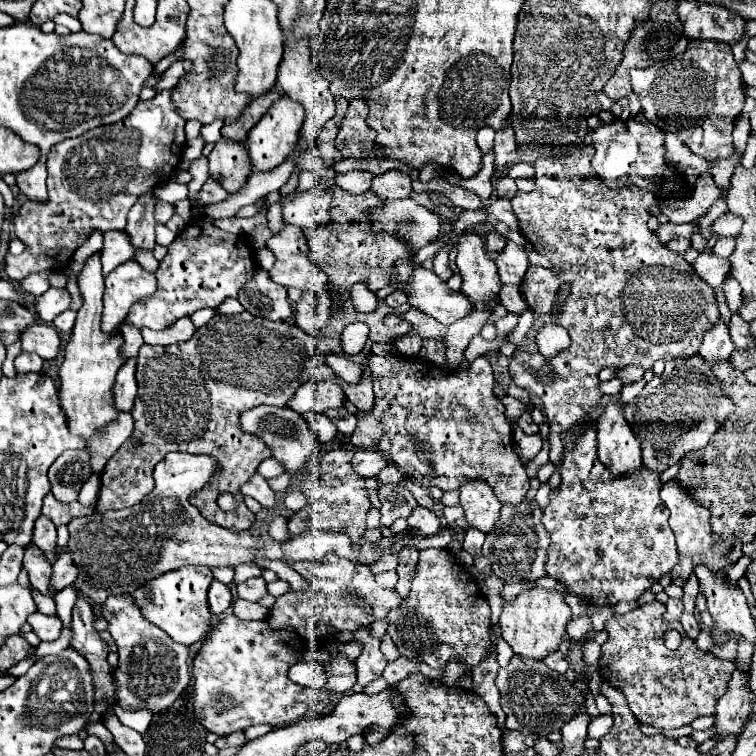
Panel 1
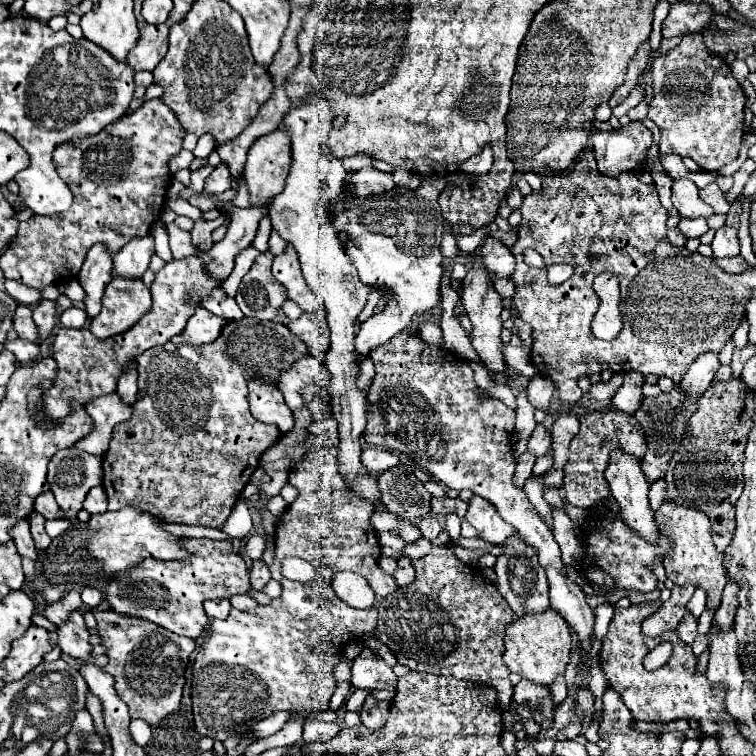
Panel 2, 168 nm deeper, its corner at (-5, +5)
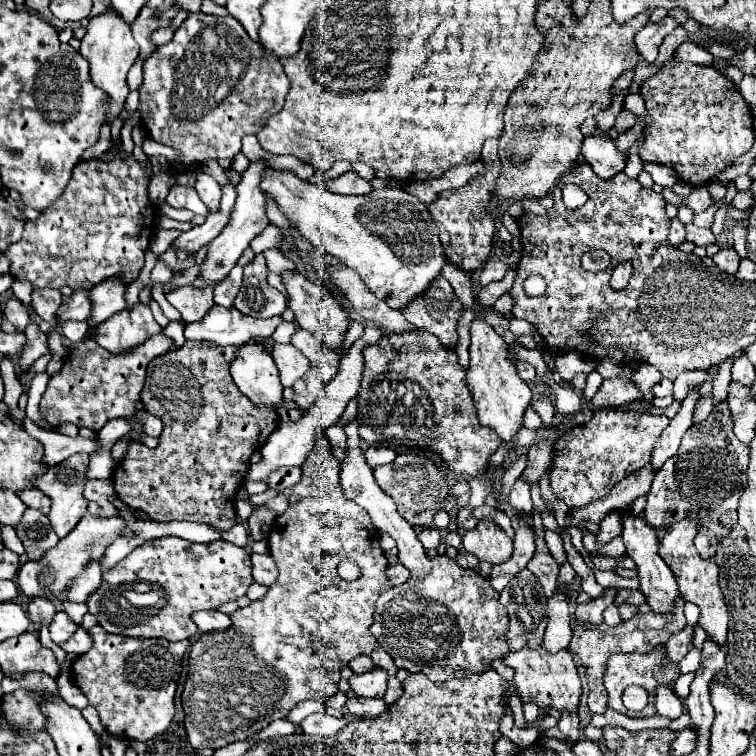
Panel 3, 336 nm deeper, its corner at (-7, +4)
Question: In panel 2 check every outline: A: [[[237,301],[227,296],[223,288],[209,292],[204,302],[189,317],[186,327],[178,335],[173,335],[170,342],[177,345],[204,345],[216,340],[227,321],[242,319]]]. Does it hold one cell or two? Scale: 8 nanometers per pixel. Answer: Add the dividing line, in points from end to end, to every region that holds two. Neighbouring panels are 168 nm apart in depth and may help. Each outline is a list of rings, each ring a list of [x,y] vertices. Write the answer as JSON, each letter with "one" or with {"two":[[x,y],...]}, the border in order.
{"A":{"two":[[201,306],[214,314],[227,320]]}}

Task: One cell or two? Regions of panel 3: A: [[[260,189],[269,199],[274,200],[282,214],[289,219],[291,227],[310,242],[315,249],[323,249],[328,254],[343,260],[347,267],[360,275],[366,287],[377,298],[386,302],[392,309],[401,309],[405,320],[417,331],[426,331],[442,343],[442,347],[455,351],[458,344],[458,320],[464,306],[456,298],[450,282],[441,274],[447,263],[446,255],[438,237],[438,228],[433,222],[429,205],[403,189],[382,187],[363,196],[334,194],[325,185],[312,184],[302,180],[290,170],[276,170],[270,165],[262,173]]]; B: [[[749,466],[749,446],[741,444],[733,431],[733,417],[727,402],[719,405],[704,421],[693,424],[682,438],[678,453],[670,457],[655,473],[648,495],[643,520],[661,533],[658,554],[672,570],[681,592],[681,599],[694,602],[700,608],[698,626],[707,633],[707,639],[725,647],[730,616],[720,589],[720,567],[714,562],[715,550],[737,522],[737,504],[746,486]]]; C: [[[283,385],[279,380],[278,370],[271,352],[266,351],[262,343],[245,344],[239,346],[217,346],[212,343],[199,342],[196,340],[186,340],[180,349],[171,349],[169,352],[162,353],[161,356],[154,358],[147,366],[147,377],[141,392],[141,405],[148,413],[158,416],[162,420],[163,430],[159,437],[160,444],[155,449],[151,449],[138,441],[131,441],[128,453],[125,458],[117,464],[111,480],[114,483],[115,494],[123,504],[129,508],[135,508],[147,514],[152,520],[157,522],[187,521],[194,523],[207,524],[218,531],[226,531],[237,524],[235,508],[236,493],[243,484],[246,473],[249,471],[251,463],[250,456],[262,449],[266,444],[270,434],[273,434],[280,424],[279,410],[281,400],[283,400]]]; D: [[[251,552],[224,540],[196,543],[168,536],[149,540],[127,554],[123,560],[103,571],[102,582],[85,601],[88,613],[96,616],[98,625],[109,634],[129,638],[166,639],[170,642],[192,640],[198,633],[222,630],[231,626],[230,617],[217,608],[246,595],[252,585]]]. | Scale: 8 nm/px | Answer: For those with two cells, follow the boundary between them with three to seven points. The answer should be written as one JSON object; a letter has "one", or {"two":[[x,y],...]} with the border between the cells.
{"A":{"two":[[440,274],[420,294],[401,309]]},"B":{"two":[[660,532],[676,521],[691,518],[697,528],[693,538],[697,553],[712,559]]},"C":{"two":[[239,347],[229,362],[229,374],[233,383],[256,404],[268,405],[276,411]]},"D":{"two":[[216,609],[197,610],[190,616],[199,632]]}}

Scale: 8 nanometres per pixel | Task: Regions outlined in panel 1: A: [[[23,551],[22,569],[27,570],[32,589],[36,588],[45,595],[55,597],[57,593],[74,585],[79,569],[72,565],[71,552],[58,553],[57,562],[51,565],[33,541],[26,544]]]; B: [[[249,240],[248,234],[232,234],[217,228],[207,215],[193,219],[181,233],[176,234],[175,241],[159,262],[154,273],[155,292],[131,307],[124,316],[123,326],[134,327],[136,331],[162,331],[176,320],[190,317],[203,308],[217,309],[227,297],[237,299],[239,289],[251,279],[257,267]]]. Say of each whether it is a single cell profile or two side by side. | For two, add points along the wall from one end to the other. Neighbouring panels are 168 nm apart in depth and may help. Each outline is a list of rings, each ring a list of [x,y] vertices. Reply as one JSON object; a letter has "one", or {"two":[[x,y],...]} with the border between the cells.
{"A":{"two":[[53,565],[49,578],[49,587],[56,593]]},"B":"one"}

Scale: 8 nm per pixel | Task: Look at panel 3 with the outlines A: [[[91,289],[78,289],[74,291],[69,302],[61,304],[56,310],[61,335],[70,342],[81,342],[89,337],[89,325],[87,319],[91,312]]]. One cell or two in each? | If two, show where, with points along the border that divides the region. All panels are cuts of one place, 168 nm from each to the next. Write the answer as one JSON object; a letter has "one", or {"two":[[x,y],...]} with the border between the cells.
{"A":{"two":[[86,321],[67,320],[59,326]]}}

